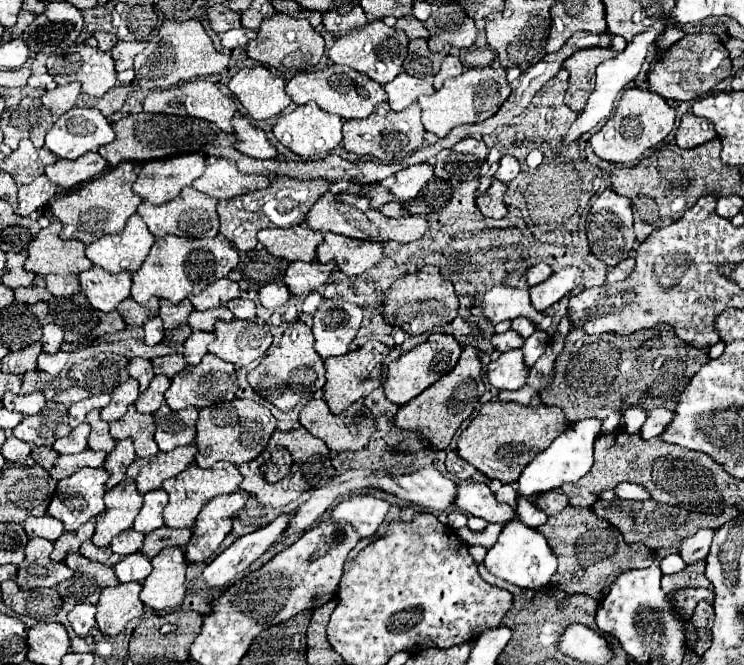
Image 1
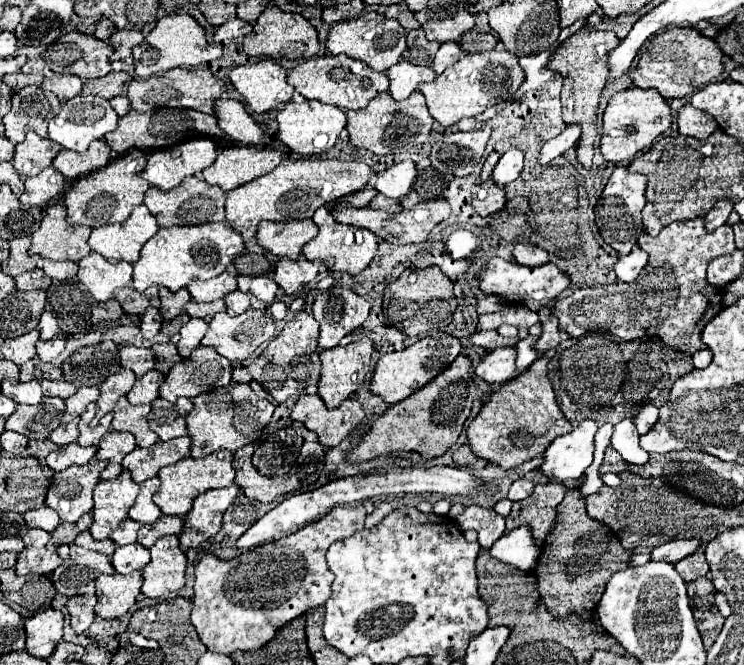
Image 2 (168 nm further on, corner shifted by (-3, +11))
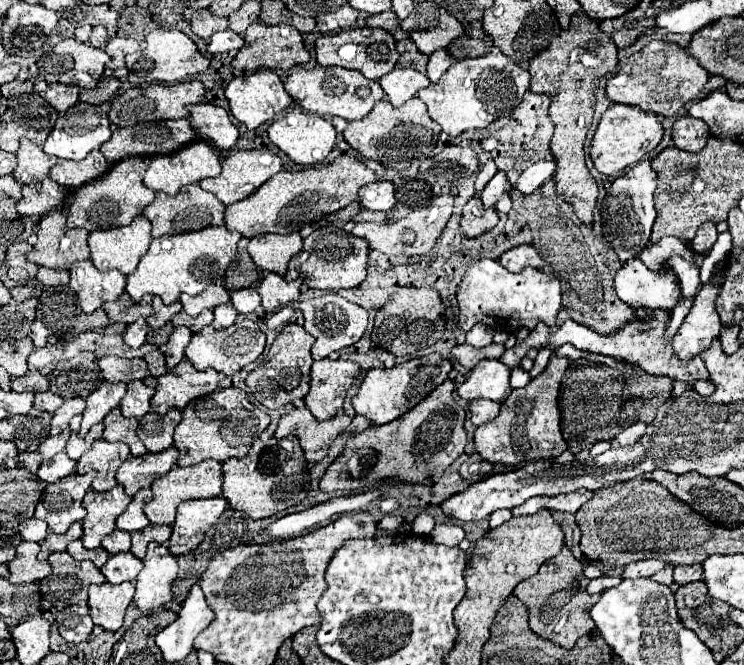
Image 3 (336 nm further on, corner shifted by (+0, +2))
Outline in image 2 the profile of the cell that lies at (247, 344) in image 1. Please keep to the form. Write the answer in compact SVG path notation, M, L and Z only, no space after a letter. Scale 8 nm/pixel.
M247 309L241 315L229 315L229 313L217 313L211 321L209 321L209 329L205 333L205 337L201 339L201 345L205 347L213 347L219 355L223 355L229 361L243 361L247 357L251 357L265 341L269 341L275 333L275 321L273 317L269 317L265 311L257 311L257 309Z

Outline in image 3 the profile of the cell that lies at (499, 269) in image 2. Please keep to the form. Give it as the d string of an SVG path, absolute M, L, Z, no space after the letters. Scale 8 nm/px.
M478 260L472 264L458 286L458 326L470 330L476 322L484 322L492 330L516 332L518 328L534 328L538 322L556 324L560 304L560 282L554 274L536 268L526 268L518 274L508 272L498 260Z

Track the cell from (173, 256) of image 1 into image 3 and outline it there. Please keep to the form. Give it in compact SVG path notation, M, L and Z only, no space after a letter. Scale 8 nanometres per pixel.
M212 226L200 232L154 238L136 272L126 278L126 292L136 302L140 302L144 294L156 294L164 300L164 304L176 302L182 292L198 294L224 276L226 268L236 258L236 244L240 238L242 236L238 232L230 232L226 226Z

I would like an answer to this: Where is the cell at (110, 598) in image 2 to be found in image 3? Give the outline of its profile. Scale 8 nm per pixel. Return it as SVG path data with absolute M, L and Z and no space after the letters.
M92 584L88 594L88 606L94 624L102 626L104 630L118 630L122 626L126 608L134 598L134 584Z

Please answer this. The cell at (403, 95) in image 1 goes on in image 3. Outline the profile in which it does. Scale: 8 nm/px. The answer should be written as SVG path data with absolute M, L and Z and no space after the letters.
M394 68L378 82L392 106L402 106L406 100L414 98L418 90L430 86L430 80L426 78L426 74L416 72L412 68Z

